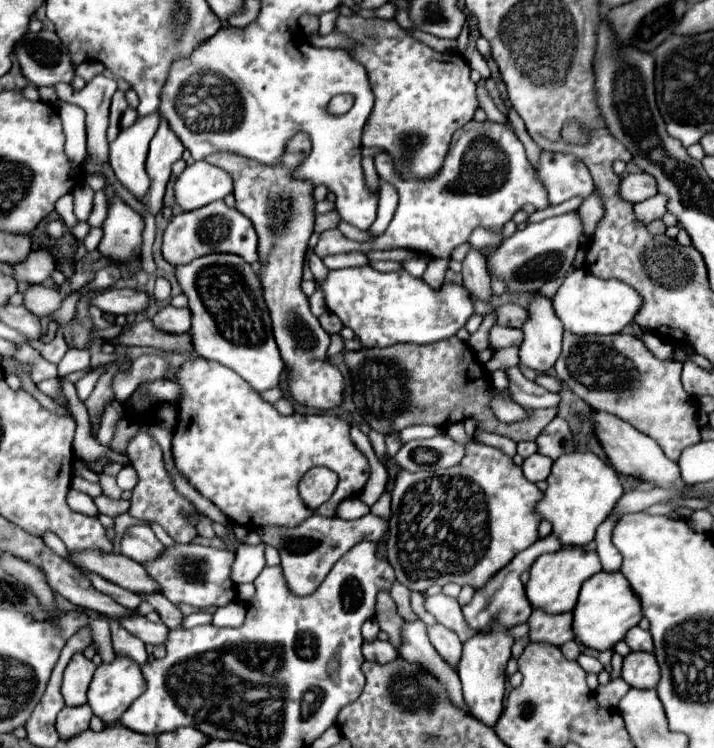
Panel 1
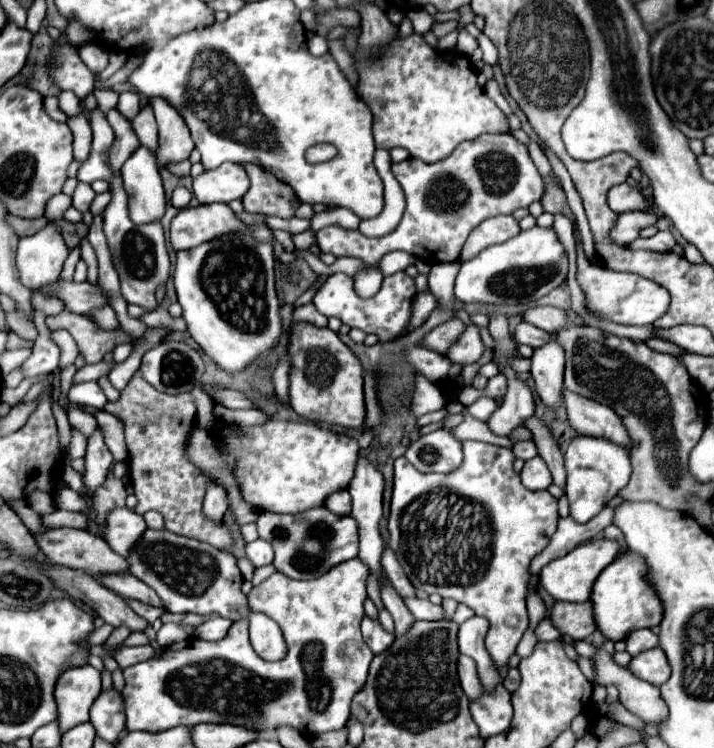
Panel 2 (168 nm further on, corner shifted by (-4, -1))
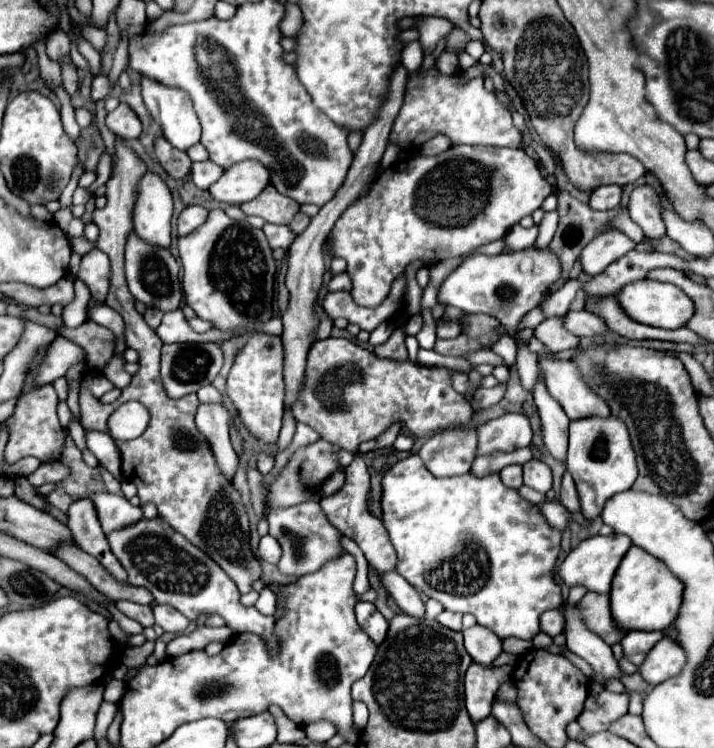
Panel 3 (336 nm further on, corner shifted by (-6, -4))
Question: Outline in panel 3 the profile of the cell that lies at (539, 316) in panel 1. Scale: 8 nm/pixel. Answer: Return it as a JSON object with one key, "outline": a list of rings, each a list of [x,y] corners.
{"outline":[[[541,378],[541,384],[537,384],[537,392],[533,396],[535,396],[539,416],[541,416],[541,434],[543,434],[545,448],[555,460],[565,464],[569,418],[565,416],[563,408],[559,408],[559,404],[549,396],[543,384],[543,378]]]}

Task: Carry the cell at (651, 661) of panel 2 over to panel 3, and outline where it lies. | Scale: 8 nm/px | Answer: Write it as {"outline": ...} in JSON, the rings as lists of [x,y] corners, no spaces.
{"outline":[[[663,638],[649,652],[645,662],[639,666],[639,672],[651,686],[665,682],[667,678],[677,676],[685,666],[685,650],[671,638]]]}

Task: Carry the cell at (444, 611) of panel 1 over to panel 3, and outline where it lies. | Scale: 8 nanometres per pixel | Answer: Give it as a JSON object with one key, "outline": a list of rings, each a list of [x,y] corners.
{"outline":[[[395,570],[393,572],[383,572],[381,574],[381,584],[405,614],[417,616],[417,618],[425,616],[425,604],[421,602],[419,592],[401,574],[397,574]]]}

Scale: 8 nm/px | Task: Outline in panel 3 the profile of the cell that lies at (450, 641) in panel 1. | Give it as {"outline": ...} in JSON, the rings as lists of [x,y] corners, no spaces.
{"outline":[[[471,664],[465,676],[465,706],[471,716],[471,722],[477,724],[491,714],[491,704],[499,686],[511,680],[513,666],[481,666]]]}

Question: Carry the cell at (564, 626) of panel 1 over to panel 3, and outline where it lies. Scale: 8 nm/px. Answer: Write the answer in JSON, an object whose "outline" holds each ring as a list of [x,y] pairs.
{"outline":[[[587,592],[579,602],[581,614],[589,626],[589,630],[597,632],[607,644],[617,644],[625,638],[625,630],[619,628],[611,616],[609,608],[609,594]]]}

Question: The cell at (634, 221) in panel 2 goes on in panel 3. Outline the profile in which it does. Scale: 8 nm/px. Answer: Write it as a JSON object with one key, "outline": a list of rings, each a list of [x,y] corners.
{"outline":[[[607,230],[601,236],[595,236],[581,252],[579,262],[585,274],[597,276],[601,274],[611,262],[625,256],[629,250],[635,248],[635,242],[629,240],[625,234],[617,230]]]}

